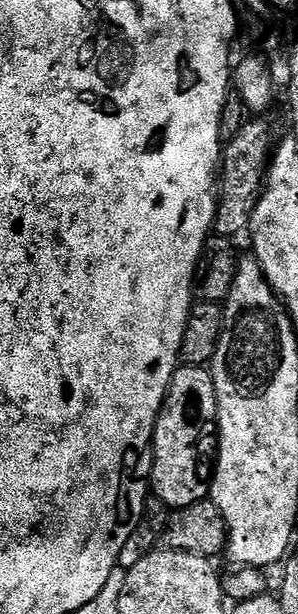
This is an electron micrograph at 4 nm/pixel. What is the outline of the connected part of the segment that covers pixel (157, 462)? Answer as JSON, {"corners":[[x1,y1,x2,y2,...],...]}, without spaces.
{"corners":[[182,366,174,373,170,383,170,392,166,395,162,412,159,414,154,427,154,442,152,445,152,456,154,452,154,488,158,491,159,498,170,507,170,510,187,508,196,502,207,499,210,495,212,472,209,467,206,469,202,465,202,448,198,445,202,436,198,433,198,408,194,404,213,405,215,400,214,377,205,367]]}

